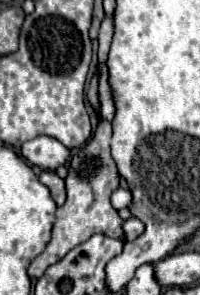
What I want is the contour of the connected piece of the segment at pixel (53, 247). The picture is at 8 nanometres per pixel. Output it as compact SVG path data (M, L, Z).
M98 75L92 77L90 87L88 87L88 101L92 105L92 109L96 111L98 117L98 127L92 135L92 139L78 151L74 153L74 157L70 159L68 165L68 175L66 175L66 203L62 207L58 207L56 211L56 223L52 229L52 239L46 245L44 253L40 253L28 267L28 275L30 277L40 277L44 275L44 271L58 263L70 249L78 247L80 243L84 243L86 239L90 239L94 233L102 233L106 237L112 239L120 239L124 241L124 219L118 215L118 211L112 207L110 203L110 193L116 191L120 187L120 175L118 175L118 167L110 155L110 137L112 137L112 125L100 117L100 97L98 97Z

